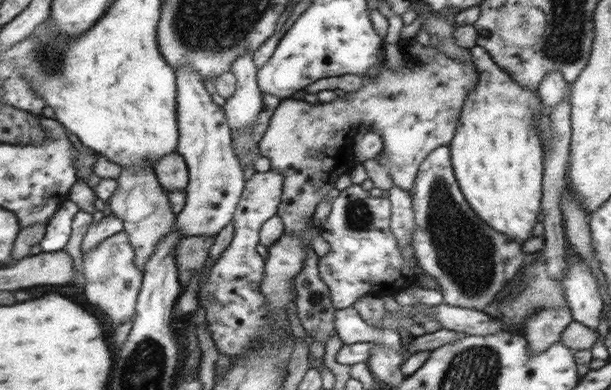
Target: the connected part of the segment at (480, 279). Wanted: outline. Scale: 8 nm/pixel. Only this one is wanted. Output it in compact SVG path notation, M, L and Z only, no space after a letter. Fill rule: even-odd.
M440 146L430 152L420 164L414 187L410 191L412 208L414 208L414 254L422 269L438 281L443 294L443 303L454 307L484 311L490 303L498 301L507 292L506 281L520 275L524 264L532 258L522 252L520 241L498 233L488 223L484 223L459 188L451 164L449 146Z

